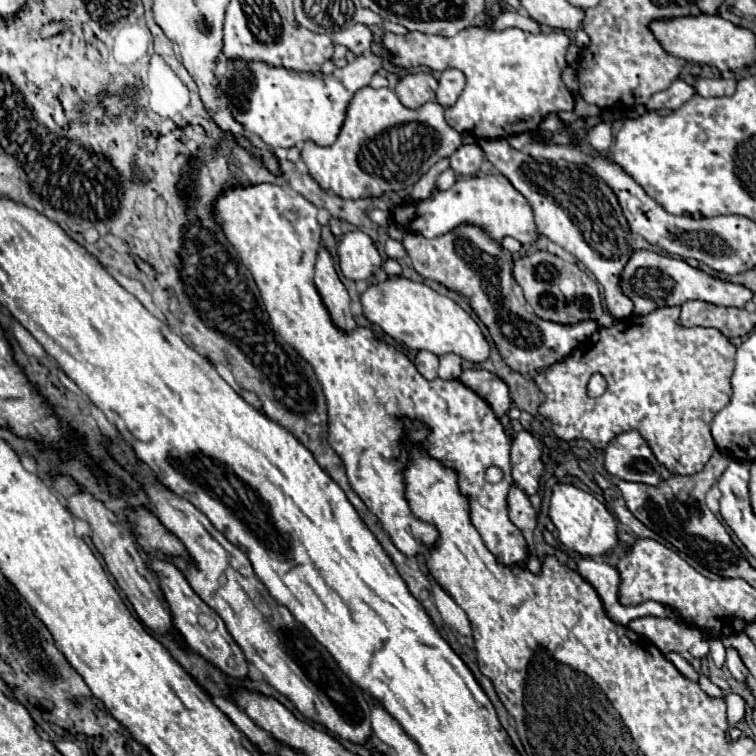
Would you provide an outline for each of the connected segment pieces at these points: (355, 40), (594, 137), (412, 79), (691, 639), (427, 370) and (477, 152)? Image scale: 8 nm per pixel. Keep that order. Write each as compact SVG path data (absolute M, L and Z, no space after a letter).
M355 24L347 30L341 30L341 32L333 34L333 44L347 46L355 56L365 54L369 50L371 42L373 42L373 36L371 36L369 28L363 26L363 24Z
M601 122L599 126L595 126L587 136L589 136L589 144L599 150L599 154L607 154L607 158L611 158L611 130L612 125L606 122Z
M407 74L405 78L399 80L397 88L395 88L399 100L403 102L403 106L407 108L419 108L427 102L435 100L435 92L437 92L437 80L431 74Z
M637 618L629 624L633 632L651 640L663 654L667 652L689 652L695 658L701 658L709 652L709 640L705 634L689 624L671 618Z
M421 350L417 356L415 356L415 368L427 378L427 380L435 380L437 378L437 366L439 366L439 358L433 354L433 352L427 352L427 350Z
M477 144L461 146L451 158L451 168L459 176L475 176L483 162L483 150Z

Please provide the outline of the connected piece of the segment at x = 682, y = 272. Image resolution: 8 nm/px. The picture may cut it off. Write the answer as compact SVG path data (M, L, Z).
M651 250L633 252L627 266L623 268L621 282L623 282L623 294L627 294L627 298L631 298L633 306L635 306L633 314L639 314L639 316L665 308L665 306L681 306L689 300L703 300L703 302L711 302L717 306L743 308L753 298L753 292L741 284L723 282L719 278L713 278L713 276L689 266L681 258L663 256L663 254L657 254Z

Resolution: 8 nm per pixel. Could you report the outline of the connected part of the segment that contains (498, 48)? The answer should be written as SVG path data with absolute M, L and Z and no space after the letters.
M493 2L485 8L487 20L483 26L469 26L451 38L421 32L407 32L401 36L385 32L379 42L397 68L409 70L427 66L437 72L443 72L445 68L461 70L467 87L455 102L453 114L447 114L447 122L457 132L473 134L477 140L497 140L533 132L547 114L573 108L573 94L561 78L561 72L567 68L565 52L569 48L569 38L563 32L533 36L519 28L495 32L491 22L503 12L503 4Z

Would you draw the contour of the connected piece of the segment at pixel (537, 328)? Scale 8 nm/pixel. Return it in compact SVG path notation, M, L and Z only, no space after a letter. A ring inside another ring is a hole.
M459 224L455 230L433 240L423 238L419 232L405 232L403 246L413 262L413 268L423 278L435 280L469 300L473 312L487 326L493 342L497 344L503 362L515 372L537 372L561 362L575 350L575 346L579 346L579 342L585 342L598 330L594 320L563 325L539 320L535 314L529 314L511 290L511 252L505 252L505 248L479 226Z

